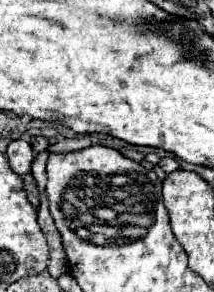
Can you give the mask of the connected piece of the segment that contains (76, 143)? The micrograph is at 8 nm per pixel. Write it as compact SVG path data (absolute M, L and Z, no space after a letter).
M81 136L81 138L69 138L69 140L59 140L57 144L50 145L47 148L47 152L57 152L57 154L63 154L63 152L71 152L71 150L81 150L81 148L87 148L91 146L93 140L91 136Z

